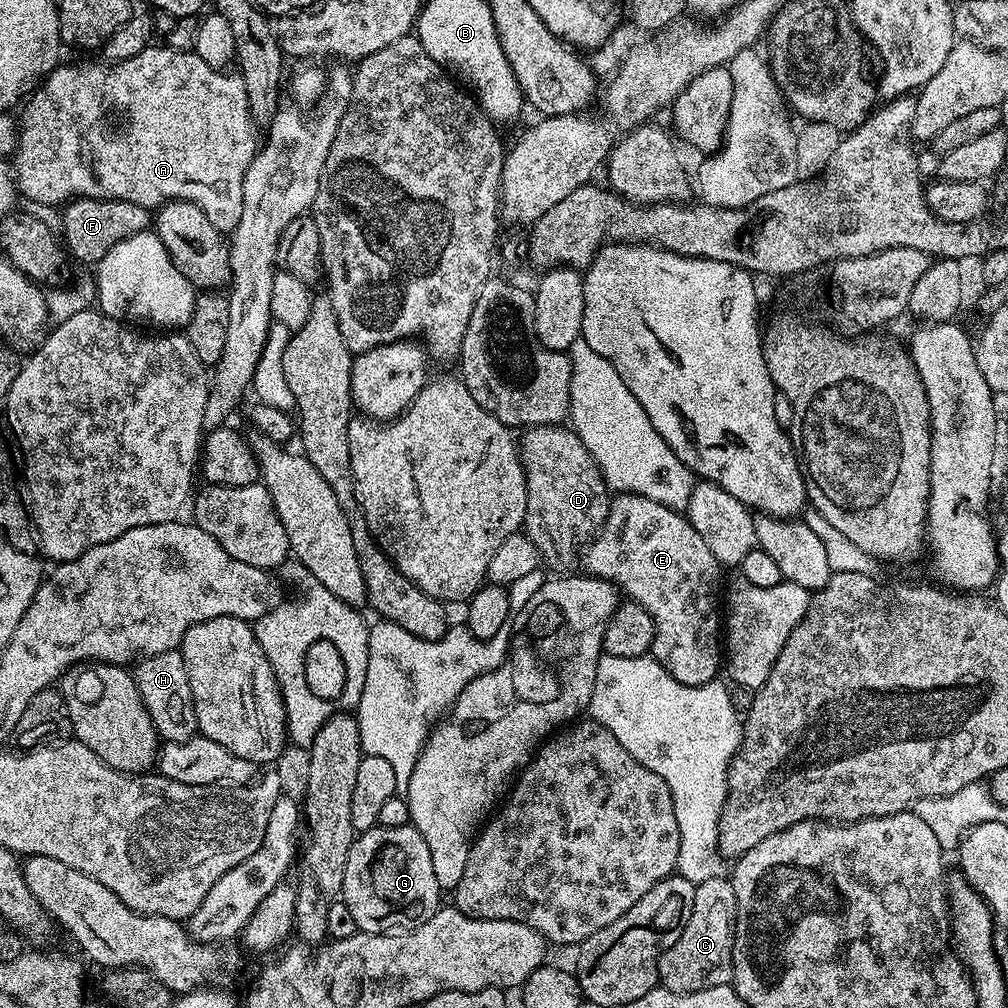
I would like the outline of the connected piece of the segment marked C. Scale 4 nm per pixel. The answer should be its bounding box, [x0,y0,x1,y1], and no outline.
[658,878,736,994]

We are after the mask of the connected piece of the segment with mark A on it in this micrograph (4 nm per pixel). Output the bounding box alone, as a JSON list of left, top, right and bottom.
[14,46,258,234]

